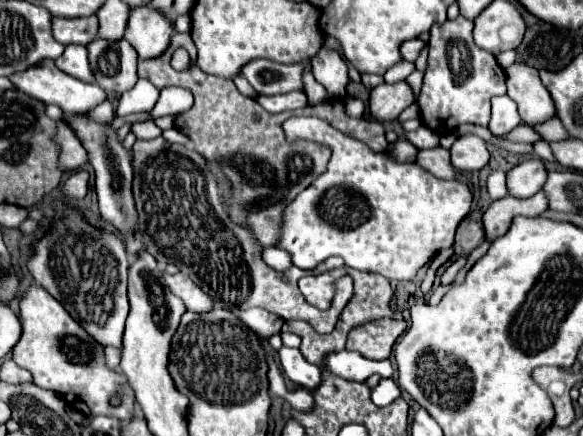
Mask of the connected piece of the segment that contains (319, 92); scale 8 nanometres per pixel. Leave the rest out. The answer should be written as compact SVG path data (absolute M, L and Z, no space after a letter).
M304 61L306 65L306 71L304 71L304 93L308 95L310 99L310 105L320 105L320 103L326 103L330 99L328 91L324 89L324 85L320 85L314 77L312 77L312 71L310 71L310 61Z

